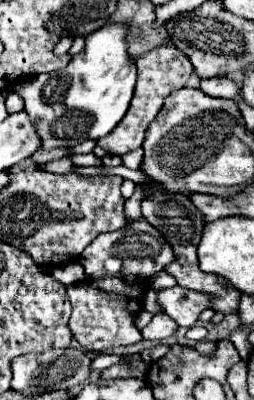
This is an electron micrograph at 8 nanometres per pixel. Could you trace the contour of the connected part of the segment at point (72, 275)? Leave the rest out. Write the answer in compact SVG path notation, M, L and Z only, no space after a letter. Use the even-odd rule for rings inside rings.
M77 262L56 266L52 269L51 275L66 286L86 278L83 266Z

